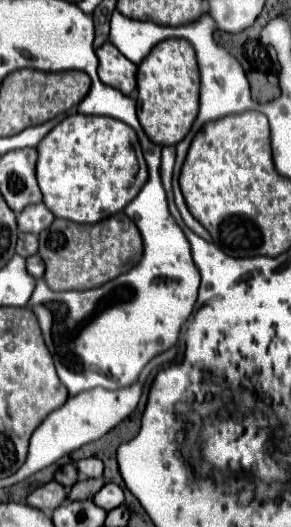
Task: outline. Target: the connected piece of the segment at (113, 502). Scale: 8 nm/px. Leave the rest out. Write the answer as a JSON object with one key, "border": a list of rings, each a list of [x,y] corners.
{"border":[[[105,484],[97,494],[95,494],[95,504],[99,504],[103,510],[113,510],[125,502],[125,494],[117,484]]]}

